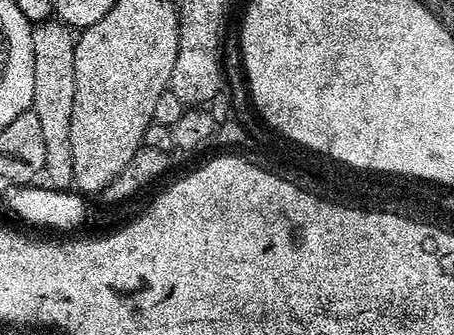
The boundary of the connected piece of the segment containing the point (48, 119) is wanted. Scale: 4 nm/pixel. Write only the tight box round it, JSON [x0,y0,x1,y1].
[26,18,75,189]

